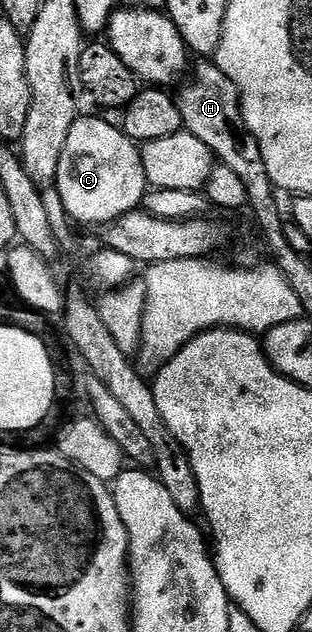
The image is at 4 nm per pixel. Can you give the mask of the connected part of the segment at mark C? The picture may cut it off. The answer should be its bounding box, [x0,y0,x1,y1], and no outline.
[57,117,148,225]

